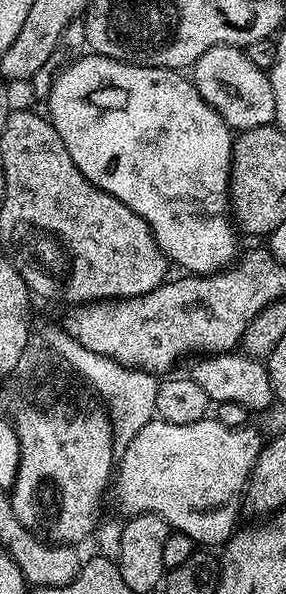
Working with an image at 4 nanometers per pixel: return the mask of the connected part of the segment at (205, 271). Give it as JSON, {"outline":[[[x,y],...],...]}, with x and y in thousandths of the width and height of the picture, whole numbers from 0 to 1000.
{"outline":[[[297,91],[196,130],[161,163],[161,173],[168,173],[161,194],[203,219],[231,253],[245,253],[245,266],[259,266],[259,279],[273,279],[273,286],[287,286],[287,293],[318,310],[343,313],[371,327],[413,333],[413,340],[455,347],[455,354],[469,354],[469,360],[493,364],[524,380],[552,414],[612,449],[619,444],[622,449],[647,451],[640,455],[647,460],[720,465],[801,449],[829,436],[825,397],[832,399],[832,386],[811,369],[797,333],[818,222],[801,215],[797,207],[713,170],[706,158],[692,158],[685,143],[640,120],[608,114],[514,114],[476,108],[430,108],[423,101]]]}

